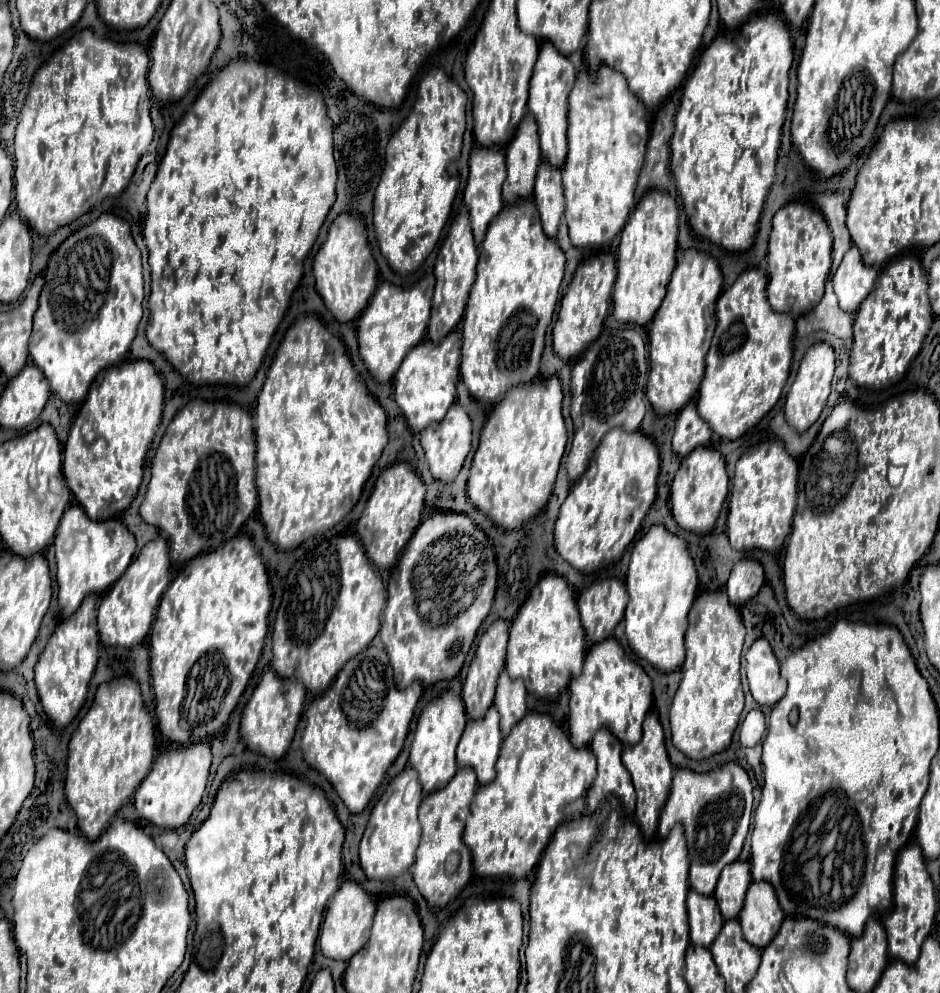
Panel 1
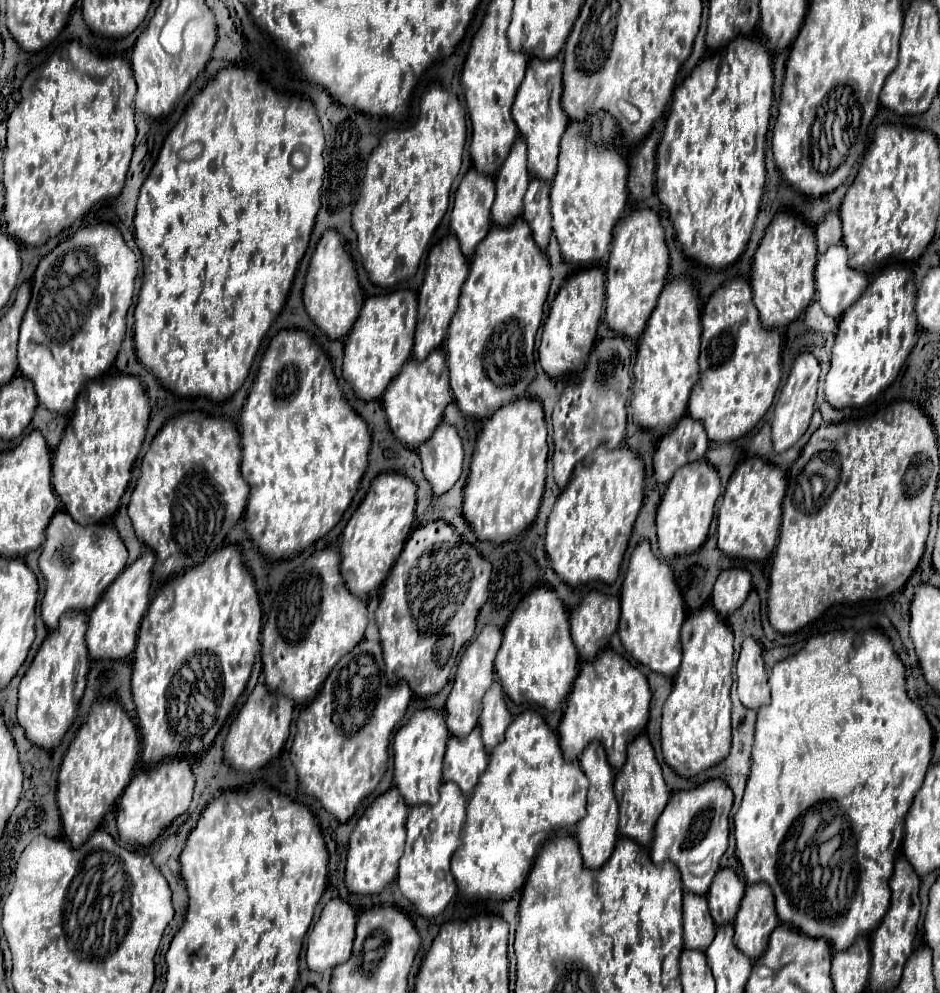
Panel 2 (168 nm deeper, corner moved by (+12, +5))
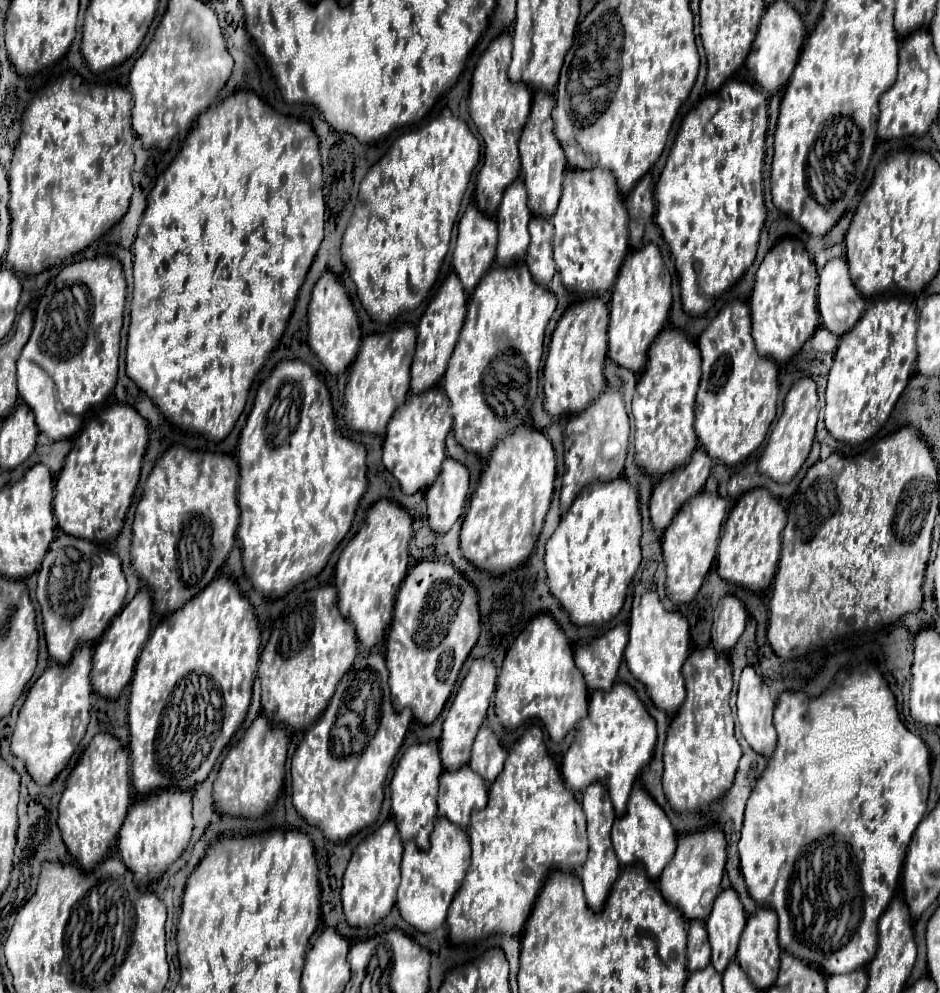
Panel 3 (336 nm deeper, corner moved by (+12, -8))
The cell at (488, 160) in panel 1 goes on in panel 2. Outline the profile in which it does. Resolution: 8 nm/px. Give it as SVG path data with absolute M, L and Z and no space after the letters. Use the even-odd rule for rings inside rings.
M470 169L462 177L462 181L460 181L460 185L454 193L454 207L452 207L452 215L450 215L450 227L452 227L454 235L458 237L462 253L466 257L472 257L476 245L486 237L486 233L490 229L492 201L494 201L494 179L486 177L486 175L480 175L474 169Z

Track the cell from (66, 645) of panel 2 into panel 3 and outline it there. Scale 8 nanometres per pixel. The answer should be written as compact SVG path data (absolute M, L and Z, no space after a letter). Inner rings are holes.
M80 646L68 666L50 664L46 672L30 688L20 708L16 730L12 734L12 754L16 754L32 780L50 784L68 764L80 740L86 734L92 704L92 646Z

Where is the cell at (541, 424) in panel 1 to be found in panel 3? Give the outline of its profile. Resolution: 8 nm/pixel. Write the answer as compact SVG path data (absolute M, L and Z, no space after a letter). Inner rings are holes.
M520 428L500 440L500 444L492 450L462 522L460 544L464 558L490 576L502 576L522 566L530 558L542 530L552 502L554 478L554 450L542 432L534 428Z

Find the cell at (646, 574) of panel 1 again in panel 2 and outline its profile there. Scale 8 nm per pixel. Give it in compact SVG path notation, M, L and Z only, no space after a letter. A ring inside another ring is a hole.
M646 539L632 549L628 571L620 589L620 623L618 635L624 649L648 669L674 677L680 665L680 625L686 617L684 599L680 595L674 571L662 563L650 549Z

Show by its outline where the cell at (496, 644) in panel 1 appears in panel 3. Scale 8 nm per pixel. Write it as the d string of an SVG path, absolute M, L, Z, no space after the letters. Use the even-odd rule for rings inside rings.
M480 658L470 666L470 672L462 680L462 684L456 692L456 698L452 700L452 706L448 710L448 716L444 720L442 738L438 742L440 760L442 760L444 770L462 768L464 764L468 764L472 742L474 742L476 732L480 730L480 726L486 718L486 710L488 710L488 706L492 702L492 696L494 696L494 690L496 690L496 678L498 678L498 668L490 660ZM444 730L446 730L446 734L444 734Z

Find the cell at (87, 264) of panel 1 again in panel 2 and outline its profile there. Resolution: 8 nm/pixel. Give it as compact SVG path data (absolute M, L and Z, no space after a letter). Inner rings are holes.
M104 221L78 229L40 261L32 281L32 301L20 327L18 367L22 375L32 379L38 401L46 409L62 415L72 413L82 385L88 379L102 377L112 367L124 339L126 313L134 297L136 275L136 255L128 249L122 233Z

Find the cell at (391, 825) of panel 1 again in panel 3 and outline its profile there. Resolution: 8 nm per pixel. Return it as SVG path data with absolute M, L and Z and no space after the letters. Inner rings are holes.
M390 818L372 836L368 836L352 854L352 860L344 874L342 884L342 906L346 922L354 928L368 928L378 924L396 902L396 890L400 884L400 860L404 844L400 840L398 828Z

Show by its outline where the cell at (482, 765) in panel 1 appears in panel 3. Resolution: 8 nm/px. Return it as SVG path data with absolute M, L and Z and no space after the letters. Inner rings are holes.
M464 766L456 772L442 772L438 792L438 816L448 818L452 824L466 828L472 810L484 808L488 802L488 788L484 780Z

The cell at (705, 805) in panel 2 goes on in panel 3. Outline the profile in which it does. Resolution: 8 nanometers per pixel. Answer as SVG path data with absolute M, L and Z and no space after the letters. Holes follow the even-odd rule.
M708 828L706 832L678 836L676 854L674 854L672 862L664 868L664 872L658 880L658 888L660 888L660 892L664 892L664 898L670 904L676 904L676 908L680 908L680 912L684 912L686 920L706 920L712 912L714 898L720 890L720 882L724 876L724 864L726 864L726 838L720 828Z

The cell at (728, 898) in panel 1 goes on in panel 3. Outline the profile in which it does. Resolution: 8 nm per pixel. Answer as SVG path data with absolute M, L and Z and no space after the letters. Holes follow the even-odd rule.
M726 888L718 894L714 902L714 910L706 920L706 930L712 946L712 966L716 972L724 972L724 968L736 958L738 940L746 926L746 912L738 900L738 894L732 888Z

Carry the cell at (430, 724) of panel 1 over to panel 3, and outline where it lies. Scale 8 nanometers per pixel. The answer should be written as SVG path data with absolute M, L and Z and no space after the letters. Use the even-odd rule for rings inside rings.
M436 742L414 744L400 758L400 762L394 770L392 782L390 782L392 818L398 826L400 838L402 838L402 842L414 840L420 850L430 848L430 834L432 834L436 814L438 814L436 794L438 794L440 772L442 772L442 762L440 762L440 754L438 754L438 744Z

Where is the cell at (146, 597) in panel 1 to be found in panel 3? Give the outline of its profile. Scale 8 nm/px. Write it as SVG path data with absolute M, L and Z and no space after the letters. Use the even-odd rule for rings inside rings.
M142 588L134 600L112 620L108 630L104 632L102 640L94 646L94 656L92 656L92 688L100 696L108 700L116 700L122 690L128 686L134 674L136 660L140 656L140 650L144 648L148 636L150 636L150 616L152 616L152 598L146 588Z

